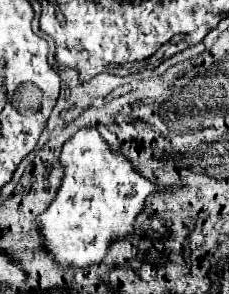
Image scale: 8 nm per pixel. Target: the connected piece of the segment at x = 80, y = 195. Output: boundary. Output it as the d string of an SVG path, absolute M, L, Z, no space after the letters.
M89 126L79 128L63 144L59 162L63 164L61 186L49 208L35 220L45 250L59 266L87 268L99 264L113 242L135 232L133 222L141 208L145 208L147 196L173 190L141 176L131 160L113 150L99 130Z

